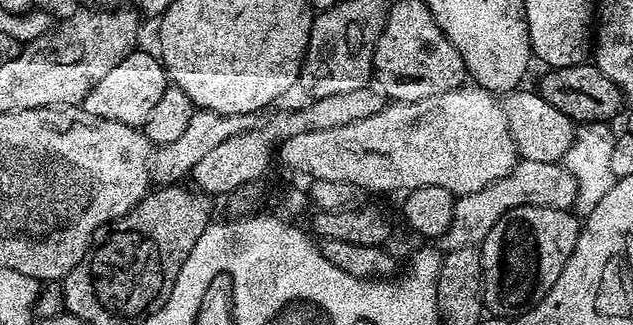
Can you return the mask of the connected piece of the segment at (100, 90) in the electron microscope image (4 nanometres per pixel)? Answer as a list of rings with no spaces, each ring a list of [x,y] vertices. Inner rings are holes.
[[[135,49],[131,51],[120,65],[114,66],[102,80],[84,97],[80,105],[82,110],[92,117],[100,117],[108,121],[116,121],[120,125],[128,125],[139,129],[145,128],[148,116],[164,94],[168,86],[168,76],[165,67],[162,66],[161,58],[157,54]]]

